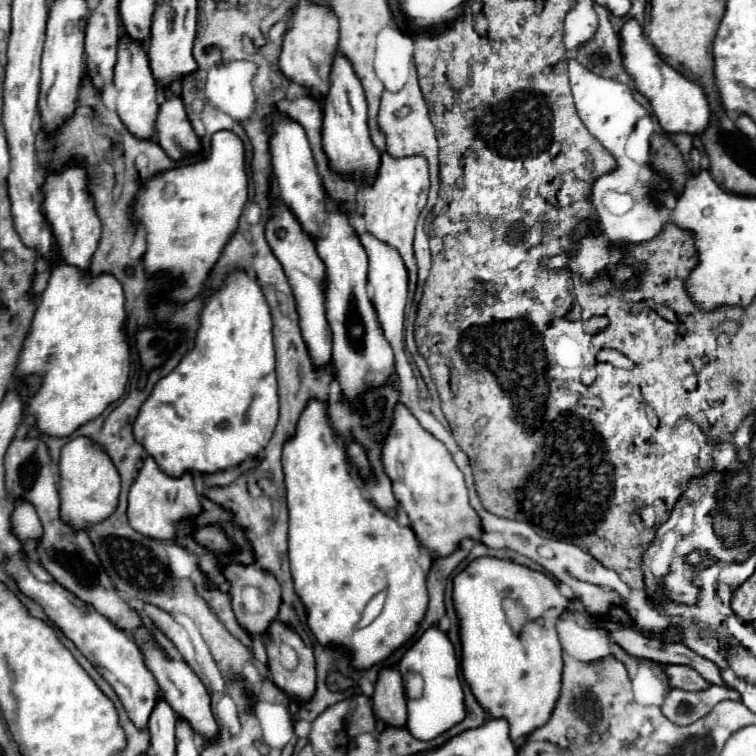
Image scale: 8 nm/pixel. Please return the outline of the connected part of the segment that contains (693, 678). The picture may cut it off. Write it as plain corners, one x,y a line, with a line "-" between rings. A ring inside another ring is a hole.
663,664
663,670
669,678
669,686
671,688
681,688
681,690
689,690
689,692
699,692
709,688
711,684
693,668
689,666
677,666
677,664

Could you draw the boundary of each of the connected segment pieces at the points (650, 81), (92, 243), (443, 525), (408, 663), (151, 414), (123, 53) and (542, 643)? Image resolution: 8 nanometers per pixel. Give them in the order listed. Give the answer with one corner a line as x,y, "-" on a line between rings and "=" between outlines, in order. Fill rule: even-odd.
627,20
621,28
621,52
625,70
633,78
635,88
641,94
645,94
647,100
651,102
651,110
657,116
663,132
695,136
707,130
711,120
711,108
705,90
697,82
691,82
689,78
681,76
667,62
663,62
661,56
647,42
643,28
635,20
=
67,168
57,174
51,174
43,190
43,214
55,234
55,242
59,246
59,256
63,262
71,262
73,266
79,266
81,270
89,268
91,256
97,250
97,242
101,236
101,222
95,214
91,196
85,192
87,188
87,172
83,168
=
405,406
395,410
395,420
383,446
383,468
393,482
395,498
407,512
411,528
431,560
451,556
465,538
481,542
481,518
469,504
461,470
451,460
447,448
421,428
=
431,626
421,634
417,642
409,646
405,656
399,662
399,672
405,674
407,670
413,670
423,676
425,686
423,694
417,700
407,700
407,730
417,740
433,740
459,724
465,718
465,698
463,688
459,682
459,662
455,656
455,648
449,642
447,634
443,634
439,628
=
233,268
225,282
205,302
199,318
195,346
183,356
179,366
161,378
151,396
143,402
133,434
137,442
155,458
159,468
169,476
183,472
217,472
241,464
247,456
257,456
271,440
279,418
275,350
271,334
271,312
259,282
249,278
245,270
=
121,34
121,38
119,38
117,64
115,64
115,86
119,88
117,114
119,114
119,118
123,118
123,124
127,126
127,130
131,130
131,134
135,134
139,138
155,136
155,130
153,130
155,110
159,110
157,80
153,78
145,46
127,34
=
477,558
461,574
457,574
453,580
453,600
457,616
461,620
463,678
471,686
477,702
491,714
491,718
505,718
509,722
513,740
529,736
549,720
561,692
563,660
561,652
555,652
555,622
563,610
573,608
571,600
557,590
557,584
549,576
499,558
-
503,600
513,600
525,608
527,622
521,632
515,632
509,626
509,618
503,610

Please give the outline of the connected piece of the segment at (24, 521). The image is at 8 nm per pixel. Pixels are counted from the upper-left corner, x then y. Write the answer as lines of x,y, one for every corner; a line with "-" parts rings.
17,502
15,510
11,514
11,524
13,524
13,532
17,534
17,538
21,538
25,542
25,552
33,554
39,538
41,538
41,522
37,518
35,508
29,502

